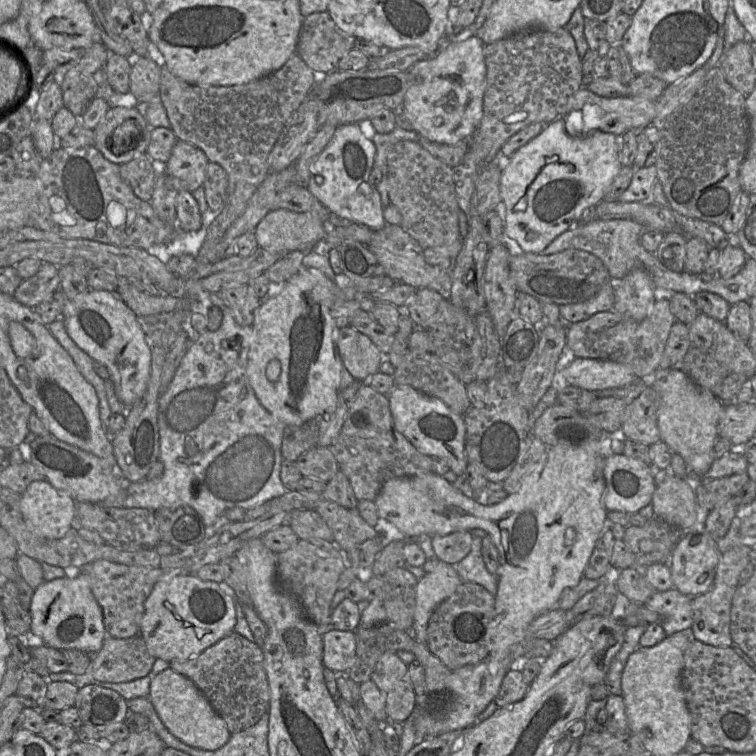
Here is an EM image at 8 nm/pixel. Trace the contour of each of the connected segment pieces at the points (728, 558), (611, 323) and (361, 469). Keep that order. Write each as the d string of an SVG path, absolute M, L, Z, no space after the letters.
M734 518L728 534L718 540L720 559L713 586L705 594L692 597L693 623L691 638L714 647L731 647L733 640L730 633L730 612L733 597L739 587L739 575L750 559L752 548L742 543L739 533L740 521Z
M656 289L656 301L649 314L640 322L614 310L594 314L588 319L570 324L566 345L577 358L609 360L632 369L637 378L650 379L659 364L672 325L678 321L670 310L670 298L675 292Z
M362 383L347 413L345 422L330 446L358 501L374 501L382 484L389 478L432 472L431 456L419 452L395 427L388 395Z

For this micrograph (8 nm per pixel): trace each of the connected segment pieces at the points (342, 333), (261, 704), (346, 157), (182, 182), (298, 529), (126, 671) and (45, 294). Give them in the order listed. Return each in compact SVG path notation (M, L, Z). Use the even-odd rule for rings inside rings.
M351 325L339 328L336 348L343 365L358 381L367 381L384 360L372 340Z
M232 631L202 653L187 660L173 660L169 668L191 680L225 721L230 734L236 734L255 725L269 709L270 689L264 669L261 647L239 633Z
M358 123L339 126L311 165L306 188L337 218L372 230L382 229L387 224L383 216L384 208L376 187L369 179L374 158L375 145L362 134Z
M177 140L164 168L171 185L176 190L193 192L203 185L208 162L201 149L188 142Z
M294 510L287 523L299 539L334 542L333 532L315 510Z
M139 634L125 639L106 636L102 648L92 656L89 670L99 682L129 682L147 676L155 660Z
M42 262L36 274L24 279L17 287L13 297L19 303L33 308L45 300L51 300L58 289L60 289L59 266Z

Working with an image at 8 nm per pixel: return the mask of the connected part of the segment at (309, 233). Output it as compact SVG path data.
M275 209L257 224L254 233L259 247L289 253L312 250L326 230L324 223L310 213Z

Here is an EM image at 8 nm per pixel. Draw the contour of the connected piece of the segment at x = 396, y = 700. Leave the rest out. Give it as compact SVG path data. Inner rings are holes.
M386 652L378 659L371 680L384 697L389 721L404 722L416 705L416 694L407 665L396 653Z

